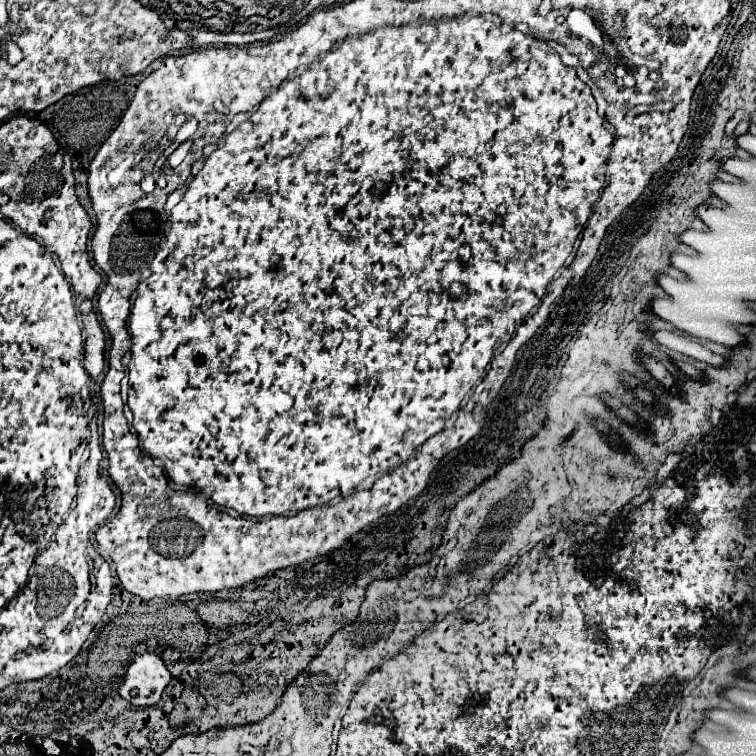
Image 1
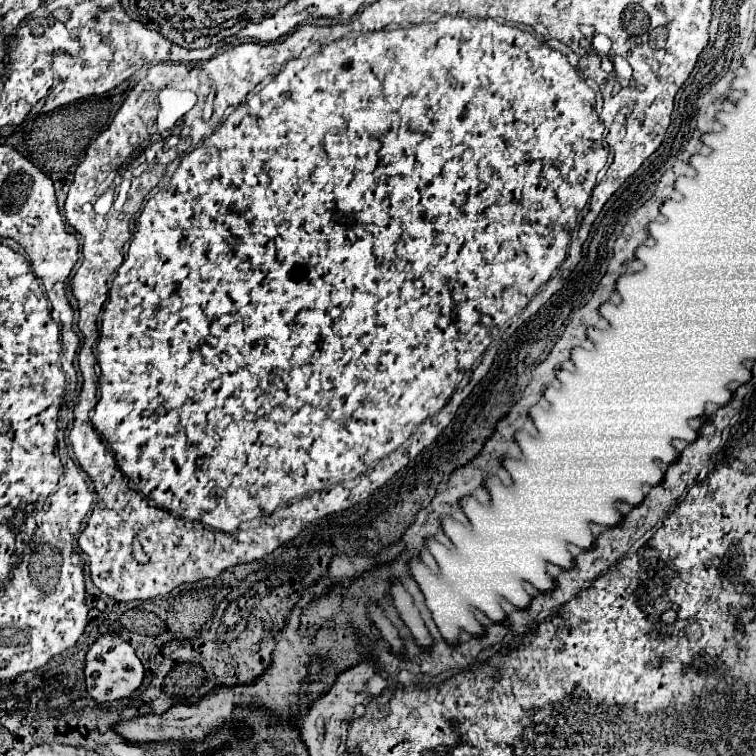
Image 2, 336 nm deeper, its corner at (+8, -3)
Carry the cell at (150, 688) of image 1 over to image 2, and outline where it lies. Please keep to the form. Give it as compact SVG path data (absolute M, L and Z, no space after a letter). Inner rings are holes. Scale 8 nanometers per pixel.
M103 635L95 641L85 657L85 681L89 695L97 703L107 703L115 699L125 699L133 691L137 691L145 681L145 669L127 641L123 641L119 635Z

